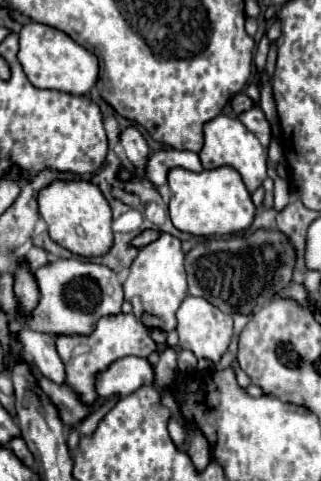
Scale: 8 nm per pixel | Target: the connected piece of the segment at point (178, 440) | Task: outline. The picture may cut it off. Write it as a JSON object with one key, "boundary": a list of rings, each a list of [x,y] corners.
{"boundary":[[[169,419],[169,435],[171,435],[171,439],[175,441],[177,447],[183,447],[185,431],[183,431],[183,427],[181,427],[177,421],[173,421],[173,419]]]}

